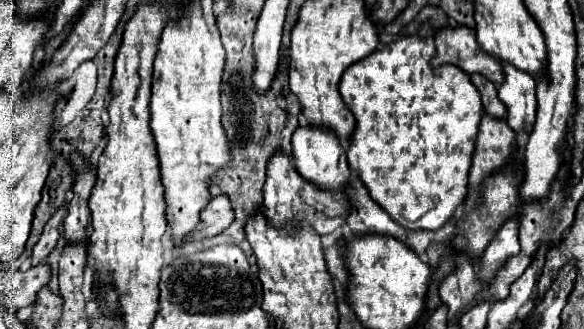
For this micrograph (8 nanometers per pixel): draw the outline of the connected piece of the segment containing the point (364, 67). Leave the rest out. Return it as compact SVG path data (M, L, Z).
M404 36L392 44L386 44L382 46L380 50L372 52L370 56L366 56L364 60L352 64L344 74L342 74L342 80L340 80L340 94L342 94L342 100L344 104L352 110L354 118L356 118L356 128L350 136L350 144L348 144L348 162L350 162L350 168L358 174L358 178L364 182L364 186L368 188L370 192L370 198L380 206L384 208L390 218L394 222L400 222L400 226L404 226L406 230L438 230L442 228L448 218L456 216L458 212L458 206L462 206L464 198L466 198L466 186L468 186L468 170L470 170L470 164L472 164L472 150L474 150L474 142L476 142L476 134L478 134L478 126L480 126L480 120L482 120L482 100L480 100L480 94L478 90L472 86L470 78L458 68L458 66L438 66L438 68L432 68L430 60L434 58L434 44L432 42L426 42L418 36Z

